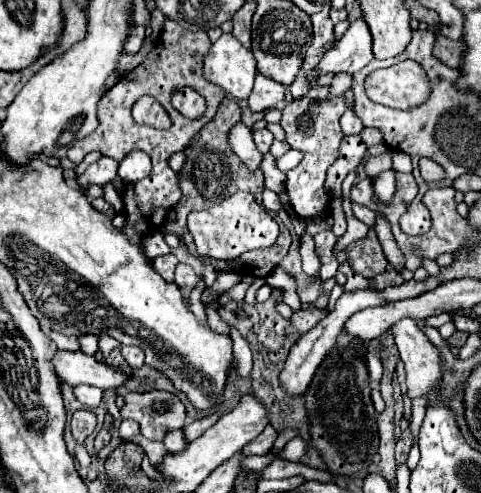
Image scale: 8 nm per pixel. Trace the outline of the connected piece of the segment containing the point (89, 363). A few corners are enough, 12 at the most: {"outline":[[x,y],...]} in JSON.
{"outline":[[81,351],[51,359],[59,383],[119,389],[113,367]]}

